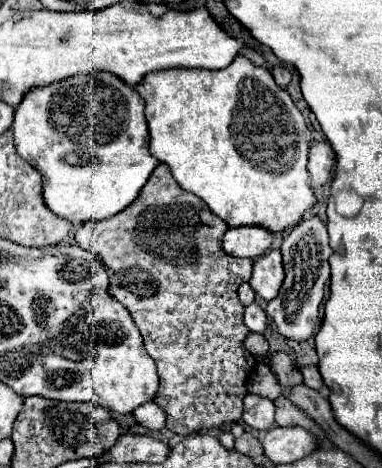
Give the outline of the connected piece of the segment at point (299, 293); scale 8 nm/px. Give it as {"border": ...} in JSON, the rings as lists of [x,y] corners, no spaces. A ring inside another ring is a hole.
{"border":[[[309,217],[305,219],[299,227],[295,227],[281,245],[281,253],[283,253],[283,265],[285,265],[285,281],[283,287],[279,291],[279,295],[267,305],[267,315],[273,319],[273,323],[277,325],[277,331],[281,337],[285,339],[293,339],[293,341],[307,341],[319,325],[319,307],[325,295],[325,281],[329,279],[329,263],[327,259],[331,257],[333,249],[329,247],[329,237],[327,237],[327,229],[325,223],[319,217]]]}

